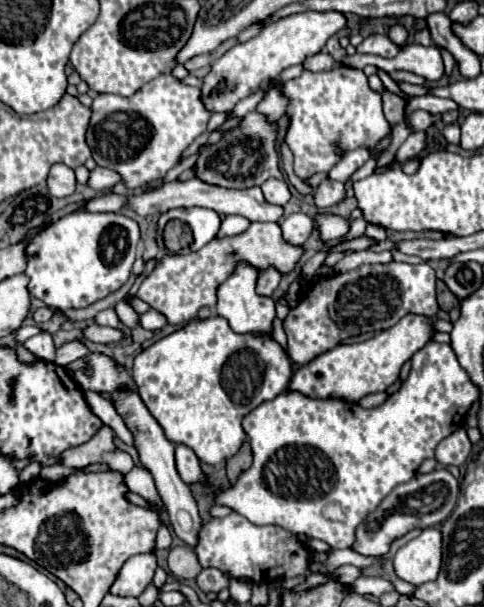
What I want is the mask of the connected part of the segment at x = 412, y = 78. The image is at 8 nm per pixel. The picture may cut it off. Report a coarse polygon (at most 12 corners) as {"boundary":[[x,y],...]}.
{"boundary":[[403,70],[391,72],[393,80],[409,82],[423,86],[425,78],[403,72]]}

